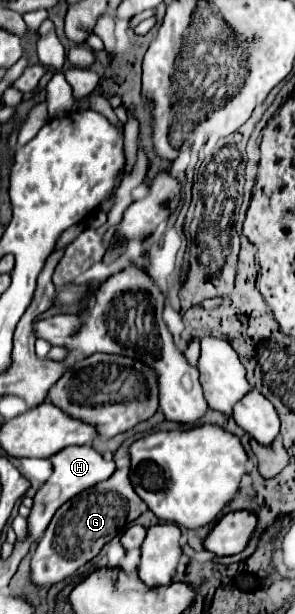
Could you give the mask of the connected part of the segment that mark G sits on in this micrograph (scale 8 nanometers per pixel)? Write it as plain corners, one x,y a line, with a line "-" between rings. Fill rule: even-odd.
118,449
114,453
116,473
108,481
100,481
94,489
86,489
80,497
66,501
52,517
48,529
44,531
32,559
30,559
30,583
38,587
50,587
64,577
72,575
78,567
88,563
100,553
100,549
120,531
140,515
142,499
134,493
130,485
130,461
128,453

